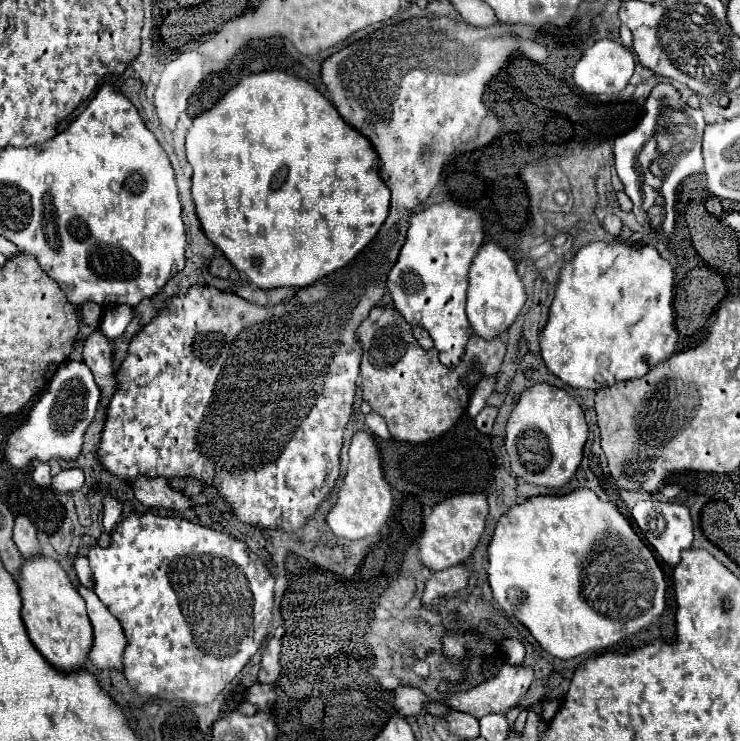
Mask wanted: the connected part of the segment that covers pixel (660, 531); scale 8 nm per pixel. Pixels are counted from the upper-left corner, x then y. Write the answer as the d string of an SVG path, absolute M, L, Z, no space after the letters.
M642 499L634 505L632 515L648 539L648 543L658 551L664 563L668 565L678 565L680 553L684 549L692 547L692 519L690 519L690 509L682 503L670 503L670 501L656 501L656 499Z

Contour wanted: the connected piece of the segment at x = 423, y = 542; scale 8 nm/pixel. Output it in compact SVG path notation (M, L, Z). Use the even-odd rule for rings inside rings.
M482 493L458 495L438 503L432 509L432 515L426 519L422 537L418 541L420 559L424 561L424 565L434 571L442 571L442 569L464 563L472 555L472 551L476 549L484 533L486 517L488 517L488 501L486 501L486 495Z

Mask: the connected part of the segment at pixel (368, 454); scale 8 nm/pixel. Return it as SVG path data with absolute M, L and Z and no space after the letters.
M370 431L354 433L348 457L350 457L348 473L338 491L336 505L326 515L326 523L336 535L348 537L348 539L362 539L362 537L378 535L380 529L384 527L384 523L390 519L394 497L392 497L392 489L390 489L388 481L384 479L380 445L378 445L376 435Z

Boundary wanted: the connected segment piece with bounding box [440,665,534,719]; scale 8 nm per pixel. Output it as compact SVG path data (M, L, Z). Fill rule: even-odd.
M504 665L500 669L500 673L496 677L492 677L490 681L484 681L480 685L476 685L474 689L470 691L462 691L462 693L448 693L440 703L454 709L454 711L462 711L462 713L468 713L468 715L474 715L476 719L482 719L484 715L490 715L490 713L502 713L506 715L508 711L512 711L516 707L516 703L520 701L520 697L528 691L530 683L532 683L534 675L532 675L532 669L528 667L512 667L512 665Z

